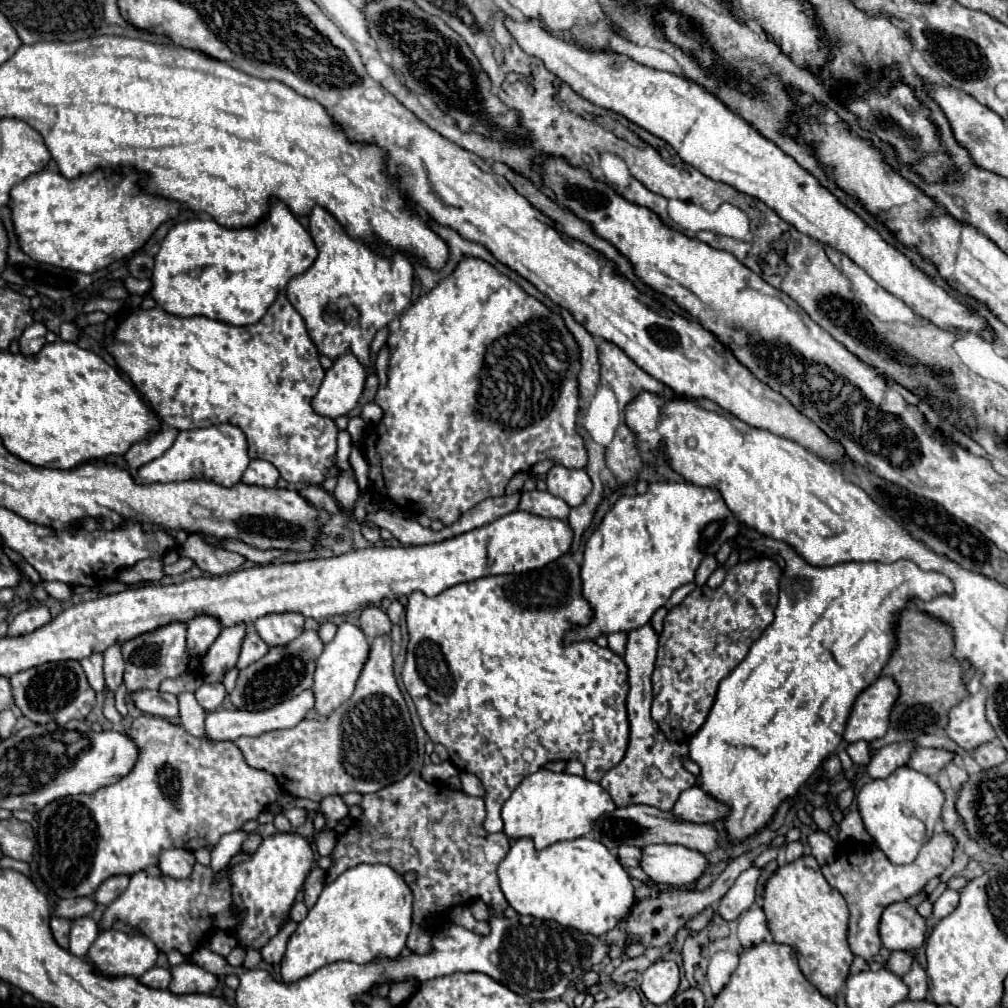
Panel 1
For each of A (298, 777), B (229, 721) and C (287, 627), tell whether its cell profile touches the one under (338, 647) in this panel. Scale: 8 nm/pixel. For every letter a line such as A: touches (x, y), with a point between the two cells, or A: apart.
A: touches (355, 683)
B: touches (314, 697)
C: apart

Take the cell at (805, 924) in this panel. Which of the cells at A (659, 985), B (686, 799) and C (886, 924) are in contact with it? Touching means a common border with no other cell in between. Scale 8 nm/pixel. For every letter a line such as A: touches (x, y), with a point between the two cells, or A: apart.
A: apart
B: apart
C: apart

